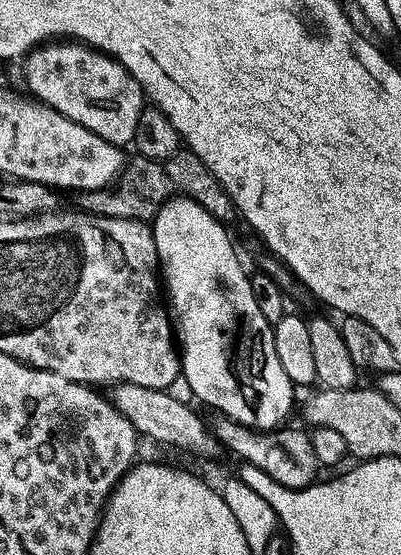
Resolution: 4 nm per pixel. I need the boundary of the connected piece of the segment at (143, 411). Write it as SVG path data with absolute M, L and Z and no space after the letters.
M115 385L112 389L114 405L132 423L139 438L146 439L148 437L162 445L168 445L204 459L214 459L220 453L223 454L224 448L219 440L215 438L209 424L206 421L204 423L186 404L182 403L174 395L167 390L136 387L135 385Z

